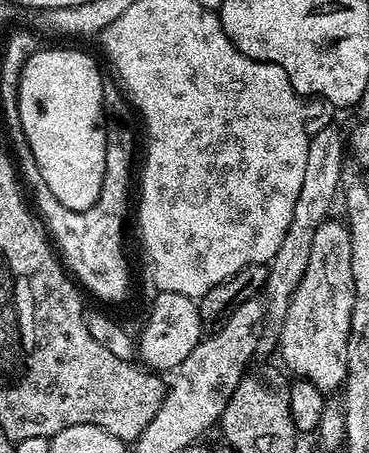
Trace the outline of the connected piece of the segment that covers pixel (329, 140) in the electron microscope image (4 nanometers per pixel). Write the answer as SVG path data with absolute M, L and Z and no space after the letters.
M332 127L314 130L308 144L308 161L304 168L304 180L300 183L300 196L296 196L296 208L292 208L292 224L288 224L288 232L284 232L284 240L280 248L276 248L276 256L268 264L264 301L266 318L280 324L288 312L291 296L300 288L300 280L304 280L304 272L308 269L308 256L312 256L312 240L316 237L316 228L331 217L330 209L340 194L344 163L348 148L344 143L344 134Z

